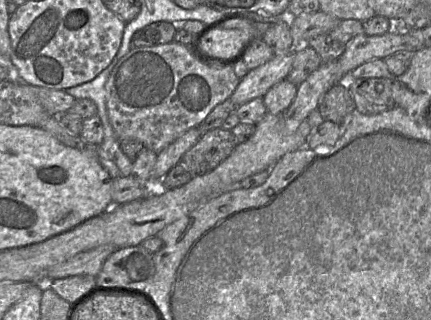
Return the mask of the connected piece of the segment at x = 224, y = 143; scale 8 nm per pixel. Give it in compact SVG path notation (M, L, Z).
M222 128L210 130L183 154L179 164L193 177L208 173L227 159L237 144L231 131Z

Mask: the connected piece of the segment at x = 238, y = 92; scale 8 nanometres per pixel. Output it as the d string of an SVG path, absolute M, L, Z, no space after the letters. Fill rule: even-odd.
M294 51L284 56L274 57L265 64L250 70L247 75L240 79L239 84L231 96L235 109L255 98L262 98L275 84L288 78Z

